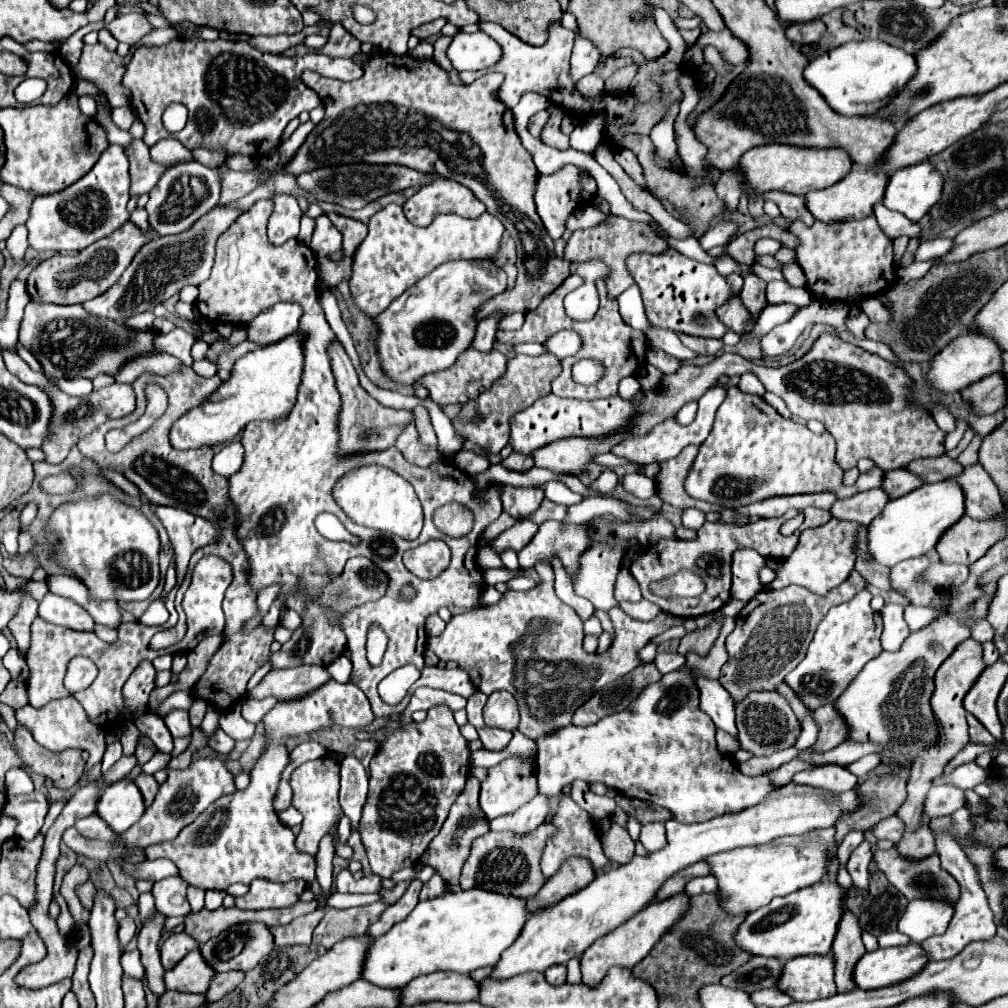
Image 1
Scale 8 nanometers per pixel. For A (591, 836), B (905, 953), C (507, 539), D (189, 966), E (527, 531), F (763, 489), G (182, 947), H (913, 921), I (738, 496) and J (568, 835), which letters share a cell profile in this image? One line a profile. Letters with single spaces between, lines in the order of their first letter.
A J
B
C E
D
F I
G
H

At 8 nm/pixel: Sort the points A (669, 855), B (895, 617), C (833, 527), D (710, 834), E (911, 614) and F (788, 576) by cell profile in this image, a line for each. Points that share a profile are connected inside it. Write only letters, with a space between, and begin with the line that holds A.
A D
B
C F
E

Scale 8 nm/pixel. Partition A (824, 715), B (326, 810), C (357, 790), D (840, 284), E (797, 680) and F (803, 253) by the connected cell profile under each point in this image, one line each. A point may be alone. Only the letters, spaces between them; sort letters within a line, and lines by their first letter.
A
B
C
D F
E

